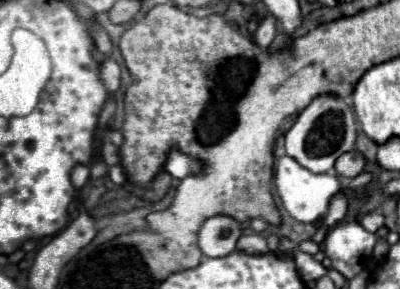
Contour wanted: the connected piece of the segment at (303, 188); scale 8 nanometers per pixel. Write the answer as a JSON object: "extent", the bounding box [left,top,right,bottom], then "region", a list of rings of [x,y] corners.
{"extent":[275,156,343,222],"region":[[[283,156],[283,158],[277,160],[275,186],[277,186],[277,192],[279,192],[287,212],[295,220],[299,220],[299,222],[317,222],[321,216],[325,216],[331,196],[343,188],[343,182],[335,174],[313,174],[313,172],[305,170],[301,164],[297,164],[293,158]]]}

